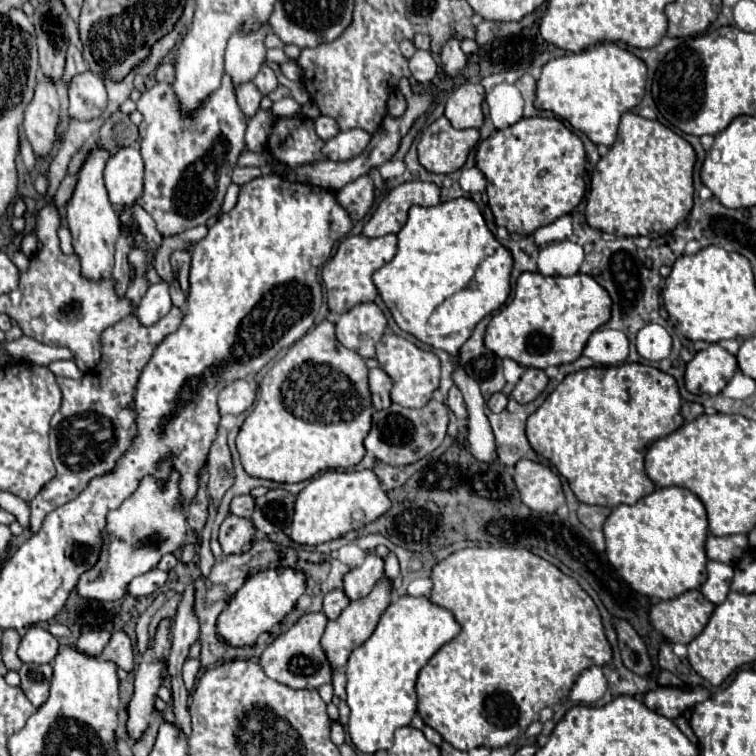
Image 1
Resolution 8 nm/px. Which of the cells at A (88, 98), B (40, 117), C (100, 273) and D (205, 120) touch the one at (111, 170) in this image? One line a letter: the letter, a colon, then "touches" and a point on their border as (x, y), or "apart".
A: apart
B: apart
C: touches (105, 185)
D: touches (144, 172)

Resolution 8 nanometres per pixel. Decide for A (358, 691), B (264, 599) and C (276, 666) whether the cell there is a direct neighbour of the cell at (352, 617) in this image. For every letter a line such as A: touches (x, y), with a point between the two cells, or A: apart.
A: touches (373, 631)
B: apart
C: touches (324, 648)

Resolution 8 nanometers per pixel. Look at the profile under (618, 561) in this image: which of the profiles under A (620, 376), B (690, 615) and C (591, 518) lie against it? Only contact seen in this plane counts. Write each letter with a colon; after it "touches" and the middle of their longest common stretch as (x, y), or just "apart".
A: touches (636, 502)
B: touches (680, 594)
C: touches (608, 516)

